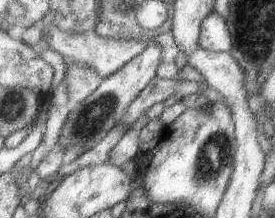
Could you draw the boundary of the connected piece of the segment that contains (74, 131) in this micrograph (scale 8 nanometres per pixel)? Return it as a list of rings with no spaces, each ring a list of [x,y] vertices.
[[[151,43],[150,47],[135,57],[134,61],[109,78],[105,78],[104,85],[70,113],[59,141],[59,144],[63,144],[67,149],[66,164],[73,163],[81,155],[85,155],[87,151],[97,147],[111,133],[111,129],[121,122],[137,97],[140,97],[141,93],[159,75],[163,57],[165,57],[163,47],[159,43]]]

